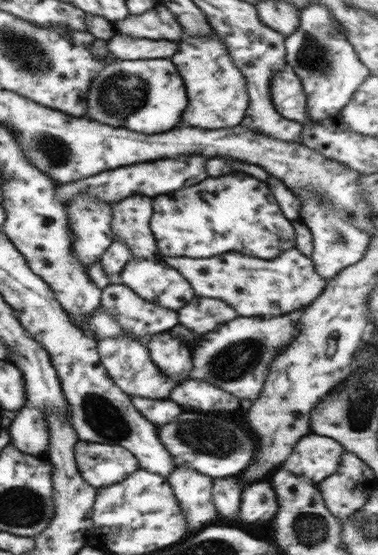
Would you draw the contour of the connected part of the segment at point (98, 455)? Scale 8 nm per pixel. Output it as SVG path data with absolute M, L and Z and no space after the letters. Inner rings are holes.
M79 439L74 448L81 478L95 488L123 482L140 469L135 455L117 445Z

